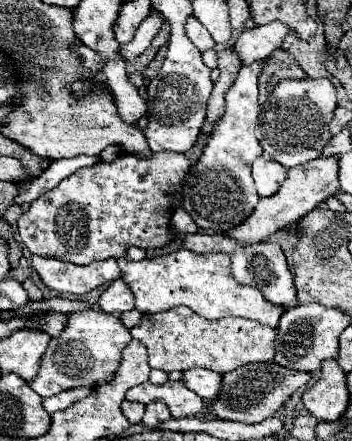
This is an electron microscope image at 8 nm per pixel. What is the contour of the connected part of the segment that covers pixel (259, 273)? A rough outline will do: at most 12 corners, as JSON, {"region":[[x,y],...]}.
{"region":[[284,254],[230,258],[232,276],[290,308],[296,288]]}

